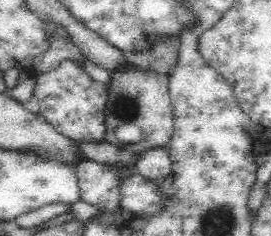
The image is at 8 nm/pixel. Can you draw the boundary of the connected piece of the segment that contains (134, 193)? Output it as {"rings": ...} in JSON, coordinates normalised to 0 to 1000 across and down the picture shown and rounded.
{"rings":[[[491,737],[446,771],[439,864],[461,898],[491,898],[491,915],[565,915],[601,890],[601,822],[587,814],[587,780],[528,754],[520,737]]]}

